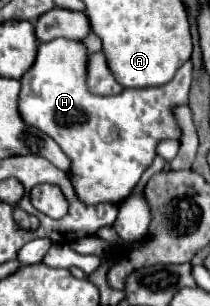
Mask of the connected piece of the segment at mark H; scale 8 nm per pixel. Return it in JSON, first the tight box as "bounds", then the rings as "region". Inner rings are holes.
{"bounds":[20,38,192,204],"region":[[[56,38],[38,44],[38,54],[32,68],[22,76],[20,84],[20,114],[28,126],[34,126],[54,138],[60,148],[72,160],[70,180],[78,190],[78,196],[88,204],[120,202],[140,180],[142,172],[152,164],[156,156],[156,144],[164,138],[180,138],[180,128],[170,112],[172,106],[188,104],[188,92],[192,82],[192,62],[186,62],[172,82],[158,88],[126,88],[116,96],[94,96],[86,88],[86,48],[82,42]]]}

